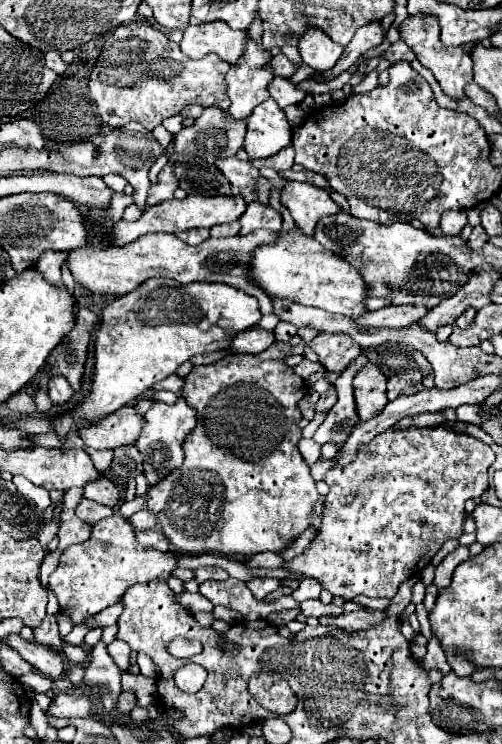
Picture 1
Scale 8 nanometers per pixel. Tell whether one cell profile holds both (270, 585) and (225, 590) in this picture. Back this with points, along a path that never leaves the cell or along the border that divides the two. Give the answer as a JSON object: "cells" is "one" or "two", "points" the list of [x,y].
{"cells":"two","points":[[246,583],[248,589],[252,592],[252,595],[254,595],[254,597],[257,600],[264,600]]}

